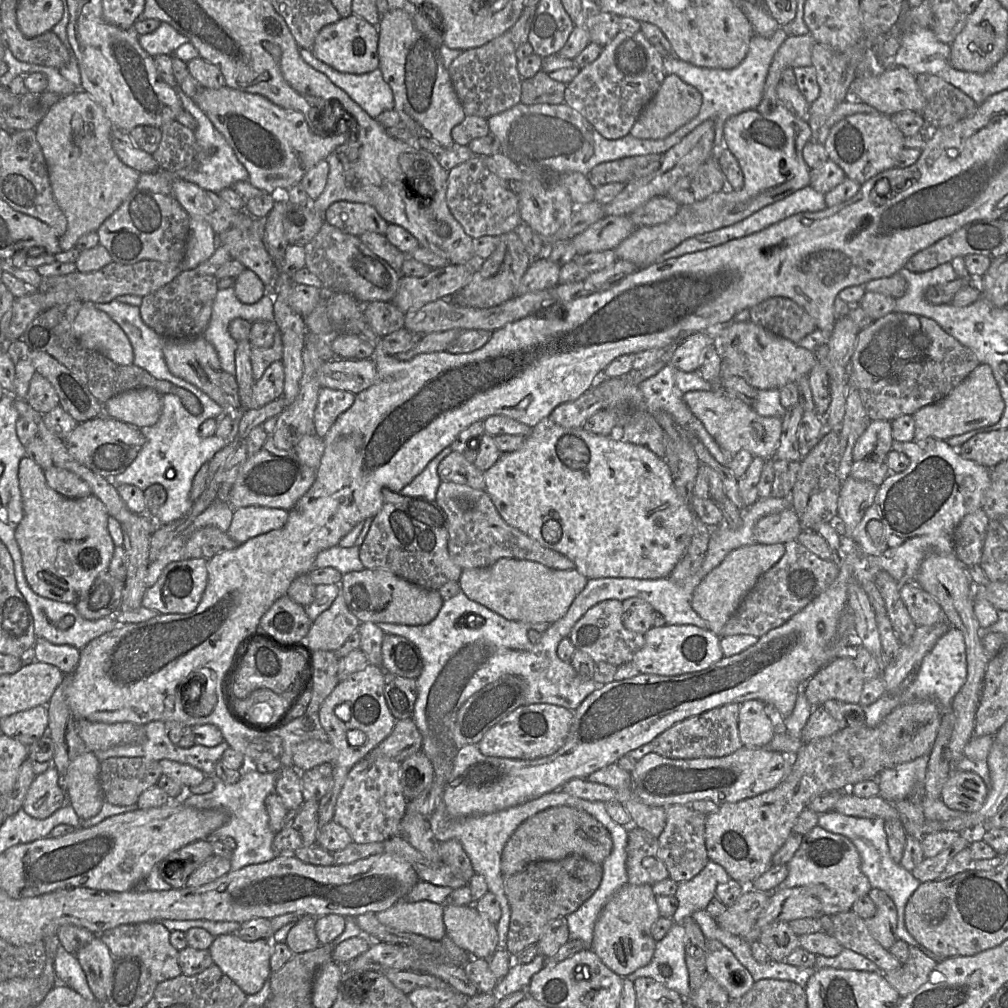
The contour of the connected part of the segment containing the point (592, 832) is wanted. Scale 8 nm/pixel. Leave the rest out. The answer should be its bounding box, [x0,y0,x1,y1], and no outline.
[501,806,611,877]

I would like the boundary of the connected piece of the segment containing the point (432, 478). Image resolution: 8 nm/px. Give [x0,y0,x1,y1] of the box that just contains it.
[400,447,451,501]

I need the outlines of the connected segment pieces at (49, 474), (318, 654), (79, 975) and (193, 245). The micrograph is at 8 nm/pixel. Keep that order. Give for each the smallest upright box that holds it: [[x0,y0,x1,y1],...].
[[44,467,90,499],[305,651,339,715],[54,945,95,1001],[179,218,218,270]]

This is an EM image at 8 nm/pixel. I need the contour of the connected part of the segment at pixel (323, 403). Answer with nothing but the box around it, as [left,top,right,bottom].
[314,387,355,438]

